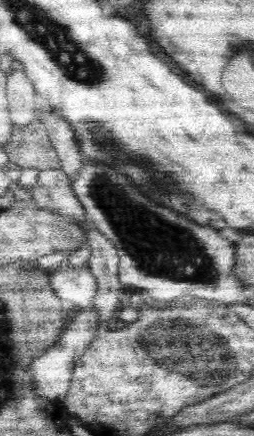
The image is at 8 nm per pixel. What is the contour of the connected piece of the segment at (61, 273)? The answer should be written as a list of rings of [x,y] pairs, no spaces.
[[[61,265],[50,271],[50,287],[67,307],[91,308],[97,295],[97,280],[86,266]]]

